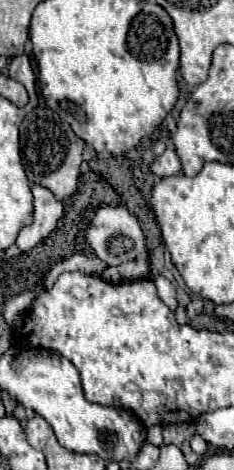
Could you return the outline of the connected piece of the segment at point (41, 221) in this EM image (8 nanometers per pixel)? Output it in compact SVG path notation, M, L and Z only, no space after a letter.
M31 186L33 196L35 196L35 212L33 212L33 224L25 226L19 232L19 248L21 250L31 250L35 244L39 244L43 238L47 238L63 218L63 208L65 202L57 200L51 190L43 186Z

